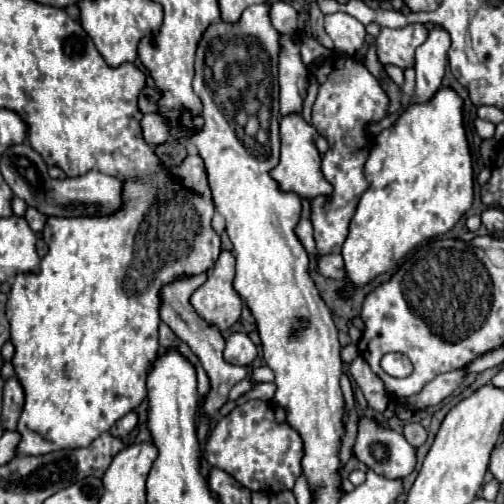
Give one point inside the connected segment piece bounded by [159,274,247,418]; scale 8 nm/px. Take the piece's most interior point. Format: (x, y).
(205, 340)

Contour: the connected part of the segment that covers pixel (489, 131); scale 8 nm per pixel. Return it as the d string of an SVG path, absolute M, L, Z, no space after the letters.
M477 118L474 122L474 127L476 133L482 139L490 139L494 136L496 126L492 122Z

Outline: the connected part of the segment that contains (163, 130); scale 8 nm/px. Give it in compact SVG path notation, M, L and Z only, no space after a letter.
M145 114L141 118L141 130L143 130L145 142L153 148L169 140L167 126L163 126L163 122L159 122L159 118L155 118L155 114Z

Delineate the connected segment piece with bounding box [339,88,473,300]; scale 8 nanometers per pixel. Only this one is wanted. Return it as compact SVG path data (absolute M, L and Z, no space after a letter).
M441 88L427 104L409 106L401 118L383 130L373 144L365 164L365 176L371 182L363 192L357 212L351 218L349 234L341 246L345 262L345 286L339 294L349 300L353 290L373 282L377 276L393 270L399 260L417 244L447 234L473 204L473 168L469 144L463 130L463 100L451 88Z

